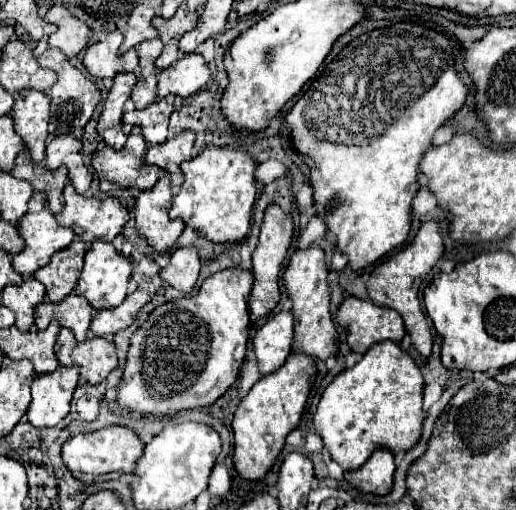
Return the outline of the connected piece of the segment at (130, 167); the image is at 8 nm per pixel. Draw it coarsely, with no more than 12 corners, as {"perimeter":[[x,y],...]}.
{"perimeter":[[131,129],[123,149],[95,151],[103,193],[147,191],[159,167],[145,163],[145,139]]}

